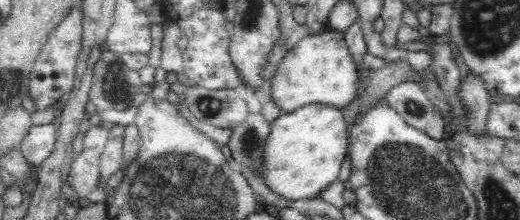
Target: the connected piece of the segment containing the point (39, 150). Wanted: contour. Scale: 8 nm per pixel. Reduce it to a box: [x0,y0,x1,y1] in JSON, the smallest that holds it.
[20,125,58,167]

